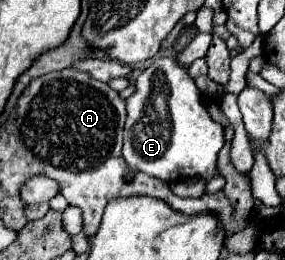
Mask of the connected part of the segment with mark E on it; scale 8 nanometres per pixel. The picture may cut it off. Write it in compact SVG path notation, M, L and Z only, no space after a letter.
M157 57L149 69L145 69L135 81L135 93L127 99L127 121L123 133L123 157L127 165L135 171L143 171L151 177L163 179L167 183L199 177L209 181L219 175L217 153L225 145L225 129L211 119L207 113L201 93L189 75L187 67L177 63L177 57Z

